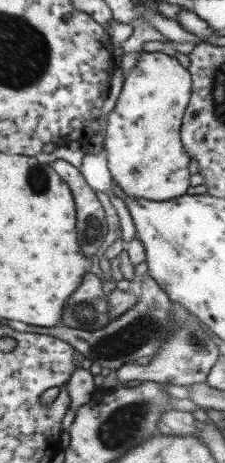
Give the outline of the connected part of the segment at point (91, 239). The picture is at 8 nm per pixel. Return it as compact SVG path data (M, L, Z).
M57 159L52 162L55 172L69 185L76 205L77 237L81 251L93 257L108 234L106 213L96 191L87 184L83 173L70 162Z

